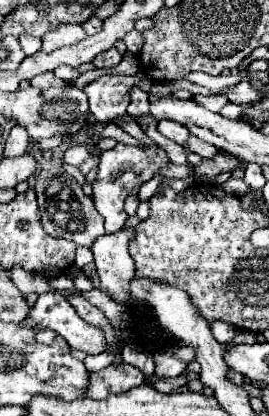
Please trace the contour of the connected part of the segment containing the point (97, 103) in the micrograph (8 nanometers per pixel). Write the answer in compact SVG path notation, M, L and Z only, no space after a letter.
M118 75L118 77L98 77L96 81L88 83L84 87L84 93L88 95L90 101L90 113L96 117L98 123L108 123L114 117L122 117L126 115L126 107L130 103L130 95L128 89L130 87L142 87L144 91L148 91L152 85L152 81L144 75Z

